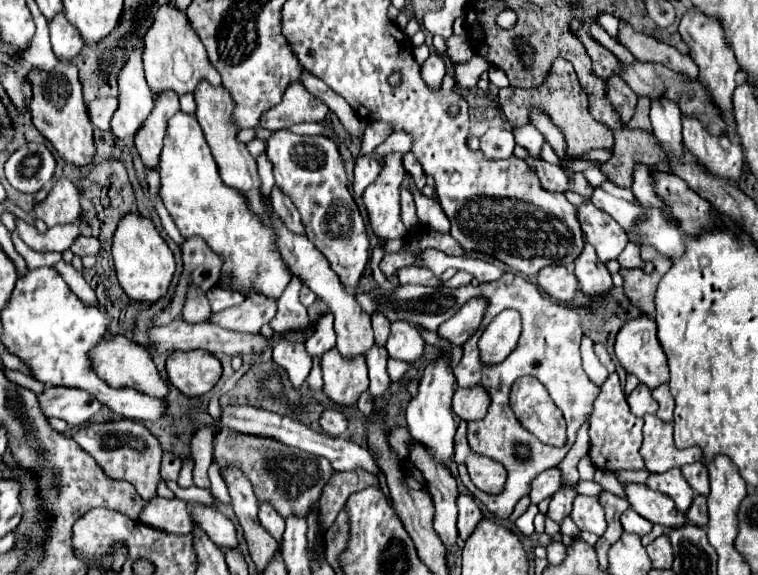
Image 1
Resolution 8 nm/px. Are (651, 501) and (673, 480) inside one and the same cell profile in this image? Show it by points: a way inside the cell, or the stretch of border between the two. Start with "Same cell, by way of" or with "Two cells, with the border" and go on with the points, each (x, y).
Two cells, with the border (646, 484), (648, 489), (653, 489), (671, 497), (680, 511), (687, 512)

